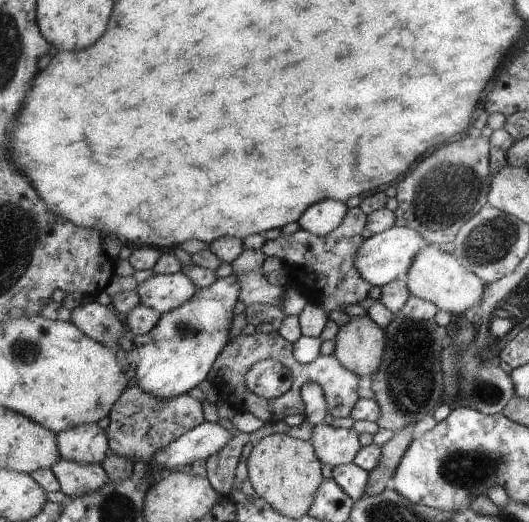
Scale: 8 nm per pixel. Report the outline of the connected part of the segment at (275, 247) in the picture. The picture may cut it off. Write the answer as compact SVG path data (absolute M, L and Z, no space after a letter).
M360 206L349 208L343 223L328 236L316 236L300 228L294 234L281 234L275 240L268 241L260 251L267 256L275 256L291 267L290 281L307 299L321 304L326 314L342 311L349 305L368 299L372 283L367 281L356 268L358 252L364 244L363 231L369 216Z

